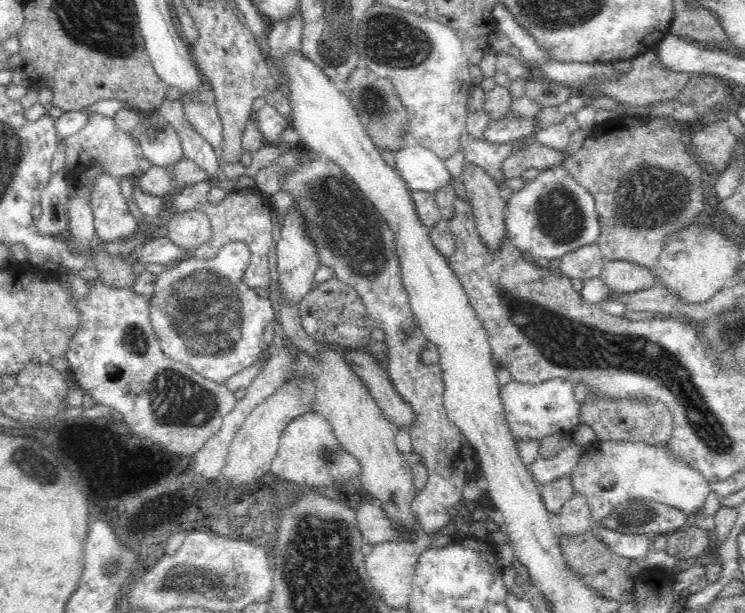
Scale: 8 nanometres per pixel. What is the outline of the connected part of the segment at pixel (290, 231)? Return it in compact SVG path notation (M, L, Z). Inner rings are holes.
M292 203L289 213L283 220L280 239L277 242L279 286L281 286L281 296L285 298L287 304L299 304L300 300L312 290L313 278L316 269L320 266L316 245L305 235L302 219Z

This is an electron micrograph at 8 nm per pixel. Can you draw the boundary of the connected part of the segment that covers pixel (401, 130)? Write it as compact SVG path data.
M356 66L341 88L343 95L349 98L350 105L356 110L358 119L372 143L378 149L393 153L400 151L407 143L405 137L409 132L409 117L394 85L388 79L380 78L370 69Z

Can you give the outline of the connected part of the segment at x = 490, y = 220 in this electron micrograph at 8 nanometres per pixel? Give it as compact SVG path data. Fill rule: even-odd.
M465 162L461 178L474 209L476 231L489 250L498 254L502 246L501 238L506 236L503 193L486 170L476 164Z

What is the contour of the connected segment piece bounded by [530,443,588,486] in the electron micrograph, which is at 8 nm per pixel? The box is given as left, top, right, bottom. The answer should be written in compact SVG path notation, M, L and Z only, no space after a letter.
M570 443L564 450L560 450L560 454L554 458L538 457L530 464L530 474L535 476L542 486L552 480L558 480L562 476L568 476L576 468L578 460L582 458L587 449L587 445Z

